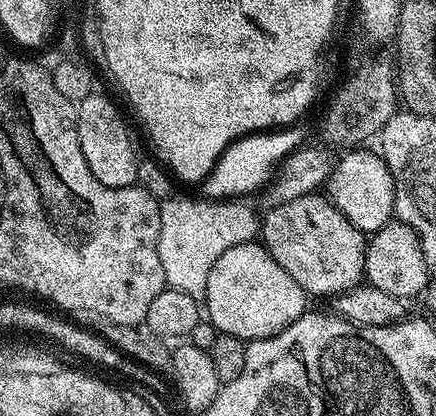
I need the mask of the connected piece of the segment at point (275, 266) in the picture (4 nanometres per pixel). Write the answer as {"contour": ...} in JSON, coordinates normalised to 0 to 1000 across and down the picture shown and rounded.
{"contour":[[[592,577],[525,594],[489,651],[470,707],[470,752],[502,800],[523,800],[560,825],[631,810],[663,786],[693,752],[706,750],[709,709],[612,596]]]}

